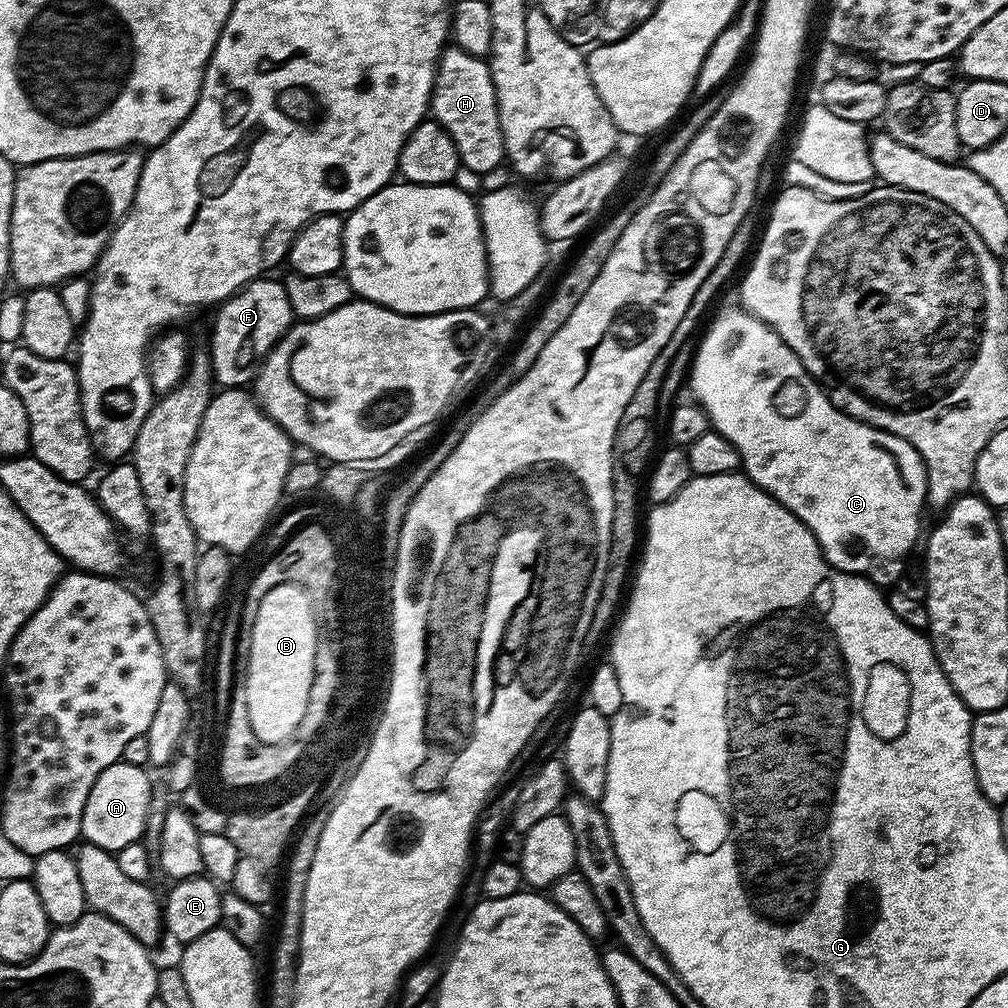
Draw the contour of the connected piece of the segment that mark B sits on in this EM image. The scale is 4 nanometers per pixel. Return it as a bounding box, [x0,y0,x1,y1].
[246,584,318,746]

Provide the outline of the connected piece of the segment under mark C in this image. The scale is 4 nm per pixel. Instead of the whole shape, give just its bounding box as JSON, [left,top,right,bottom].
[691,306,928,586]

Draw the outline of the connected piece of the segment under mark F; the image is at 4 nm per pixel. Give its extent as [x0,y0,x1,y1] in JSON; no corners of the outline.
[212,274,294,388]

